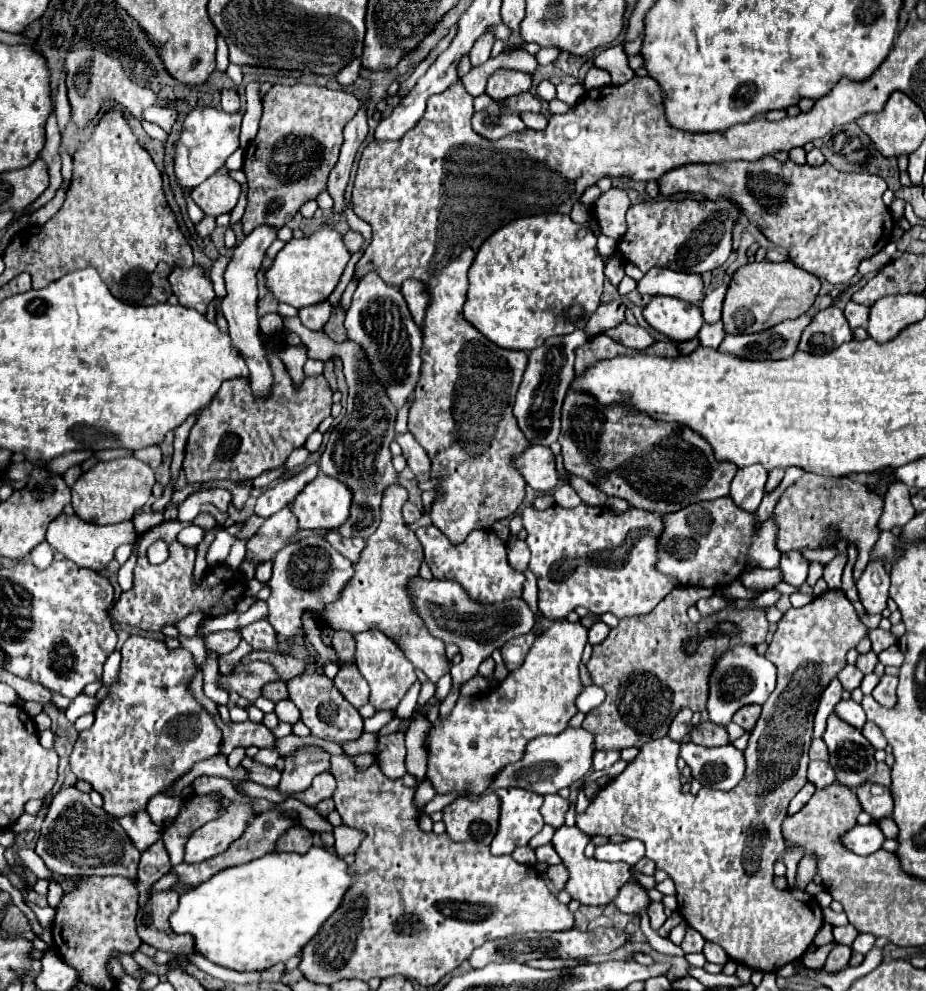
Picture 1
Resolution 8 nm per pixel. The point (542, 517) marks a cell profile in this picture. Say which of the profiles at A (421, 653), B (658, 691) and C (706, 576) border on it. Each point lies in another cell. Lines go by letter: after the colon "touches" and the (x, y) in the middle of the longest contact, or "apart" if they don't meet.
A: apart
B: touches (653, 607)
C: touches (656, 556)

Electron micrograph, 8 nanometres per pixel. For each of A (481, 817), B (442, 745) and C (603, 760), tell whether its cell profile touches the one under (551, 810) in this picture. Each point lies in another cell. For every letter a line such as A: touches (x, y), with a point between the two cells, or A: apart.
A: apart
B: apart
C: apart

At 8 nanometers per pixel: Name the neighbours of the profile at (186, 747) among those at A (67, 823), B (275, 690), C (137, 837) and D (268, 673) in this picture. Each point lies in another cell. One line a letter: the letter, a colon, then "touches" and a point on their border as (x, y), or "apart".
A: touches (109, 813)
B: apart
C: touches (133, 813)
D: apart

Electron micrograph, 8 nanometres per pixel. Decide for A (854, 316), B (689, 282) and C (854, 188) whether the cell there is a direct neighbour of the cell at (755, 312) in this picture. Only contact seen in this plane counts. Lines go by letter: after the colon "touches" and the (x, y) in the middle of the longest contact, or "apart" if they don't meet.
A: apart
B: apart
C: touches (803, 269)

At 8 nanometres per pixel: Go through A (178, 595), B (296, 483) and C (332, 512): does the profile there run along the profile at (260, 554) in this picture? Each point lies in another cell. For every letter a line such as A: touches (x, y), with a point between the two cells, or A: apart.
A: touches (242, 573)
B: touches (278, 510)
C: touches (295, 516)

